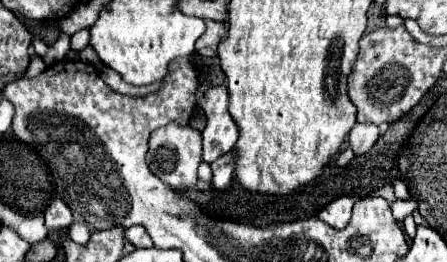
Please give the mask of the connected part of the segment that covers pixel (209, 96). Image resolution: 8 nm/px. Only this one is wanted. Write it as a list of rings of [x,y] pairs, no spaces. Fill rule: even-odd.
[[[197,87],[197,105],[205,111],[207,127],[203,129],[203,161],[213,163],[225,155],[237,141],[237,125],[227,111],[227,87]]]

